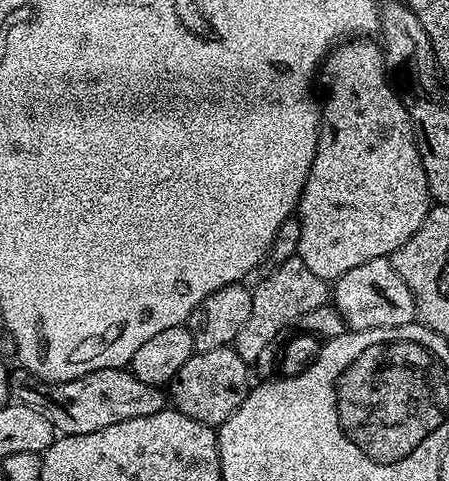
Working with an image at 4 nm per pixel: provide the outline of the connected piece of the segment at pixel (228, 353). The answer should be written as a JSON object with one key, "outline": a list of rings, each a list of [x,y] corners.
{"outline":[[[231,345],[210,349],[209,351],[195,352],[182,369],[178,369],[176,378],[170,384],[170,399],[174,402],[175,410],[182,412],[186,417],[194,417],[194,421],[202,421],[207,427],[216,429],[226,421],[242,405],[248,395],[249,364],[238,357],[238,353]]]}

